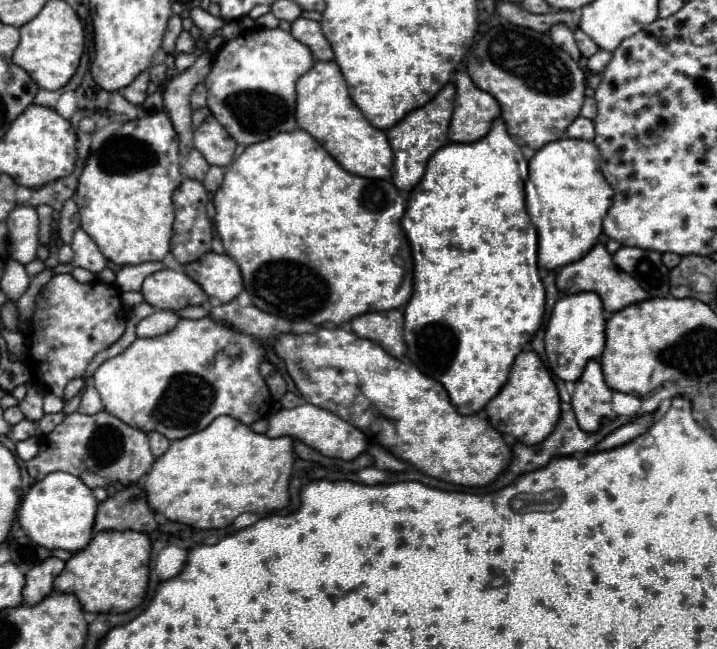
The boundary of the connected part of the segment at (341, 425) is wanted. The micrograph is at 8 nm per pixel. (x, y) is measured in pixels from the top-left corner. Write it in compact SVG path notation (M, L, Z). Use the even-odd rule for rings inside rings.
M302 404L302 406L296 406L292 410L284 410L284 408L278 410L276 414L272 414L268 418L268 432L266 434L270 438L278 438L278 436L296 438L296 440L304 442L306 446L318 450L324 456L340 458L340 460L354 460L368 446L368 440L366 440L364 432L360 432L356 426L348 424L340 416L336 416L336 414L332 414L324 408L312 406L312 404Z

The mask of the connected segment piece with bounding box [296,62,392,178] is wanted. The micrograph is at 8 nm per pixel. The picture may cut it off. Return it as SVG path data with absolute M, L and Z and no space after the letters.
M316 62L304 76L300 76L296 92L298 126L312 134L344 170L362 178L390 178L392 148L388 146L388 138L382 130L376 130L352 102L336 62Z

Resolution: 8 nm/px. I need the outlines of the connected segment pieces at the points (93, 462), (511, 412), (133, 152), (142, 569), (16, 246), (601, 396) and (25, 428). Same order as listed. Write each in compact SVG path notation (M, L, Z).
M74 412L44 436L38 456L28 460L26 468L34 480L42 480L52 472L62 470L80 476L88 488L106 488L112 482L120 482L124 486L138 482L150 470L152 462L154 458L148 446L148 436L142 430L124 424L108 412L98 412L94 416Z
M524 350L514 360L506 386L496 394L496 398L492 398L492 402L488 402L484 410L494 430L516 440L526 438L528 446L540 444L554 430L560 416L560 398L550 372L546 370L544 362L538 358L536 352Z
M156 112L126 122L100 150L90 152L78 178L76 204L82 230L116 266L162 262L174 234L172 194L182 178L178 136L170 116Z
M124 530L124 532L104 532L96 534L92 542L76 552L62 574L54 582L54 590L62 594L74 594L82 604L84 612L110 614L128 612L138 608L144 600L148 586L148 562L150 562L150 540L146 534Z
M16 206L8 216L8 252L10 258L28 264L36 258L38 214L32 206Z
M590 360L586 364L584 374L576 380L572 408L576 414L578 426L584 432L596 432L602 420L616 418L612 410L612 390L606 386L602 378L598 360Z
M24 418L24 420L18 422L18 424L14 424L12 430L10 430L10 438L12 438L14 442L32 438L34 434L36 434L36 424L34 424L32 420L28 420L28 418Z

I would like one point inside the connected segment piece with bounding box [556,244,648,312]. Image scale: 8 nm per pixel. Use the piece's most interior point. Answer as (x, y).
(596, 272)

